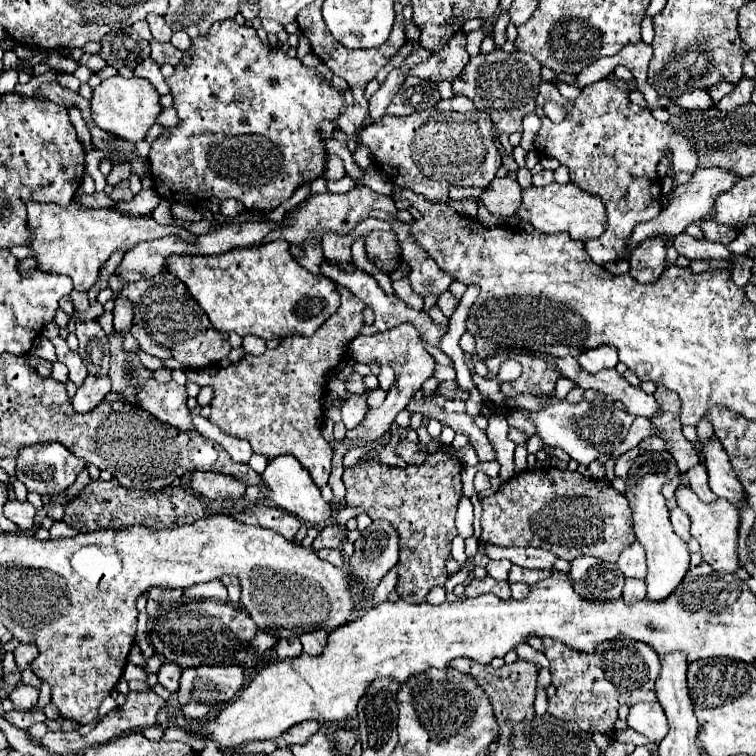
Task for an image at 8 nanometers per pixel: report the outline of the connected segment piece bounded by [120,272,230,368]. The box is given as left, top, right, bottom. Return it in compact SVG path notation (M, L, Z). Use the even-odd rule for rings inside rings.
M160 272L150 280L126 284L120 294L134 302L134 324L144 326L156 344L166 348L170 346L174 358L188 364L190 368L214 366L230 354L228 336L214 330L206 312L192 300L184 284L170 272Z

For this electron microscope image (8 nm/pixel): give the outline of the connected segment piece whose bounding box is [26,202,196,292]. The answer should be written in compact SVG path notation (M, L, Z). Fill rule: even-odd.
M30 202L28 208L28 228L30 228L30 244L32 256L38 262L42 272L66 274L72 278L76 290L88 292L98 280L100 266L110 258L118 248L130 250L138 242L156 240L164 236L178 236L186 242L196 240L186 228L180 226L162 226L150 216L130 216L112 208L84 208L78 202L72 202L68 208L60 208L56 204L38 204Z

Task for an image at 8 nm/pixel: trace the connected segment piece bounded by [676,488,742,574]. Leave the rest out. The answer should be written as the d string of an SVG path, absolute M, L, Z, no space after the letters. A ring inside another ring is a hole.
M678 488L676 490L676 500L678 506L682 510L688 512L690 520L692 520L692 536L700 542L702 548L702 558L706 564L710 564L714 570L720 572L738 572L742 568L738 552L736 552L736 528L740 528L740 512L738 508L734 508L728 500L720 498L712 504L704 504L694 492L692 488Z

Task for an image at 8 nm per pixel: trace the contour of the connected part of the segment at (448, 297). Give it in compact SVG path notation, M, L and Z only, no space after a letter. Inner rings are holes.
M448 290L448 292L444 292L444 294L438 296L438 304L436 304L436 306L442 310L442 314L444 314L446 318L450 318L452 312L456 310L456 306L458 306L458 300L456 300L454 294Z

